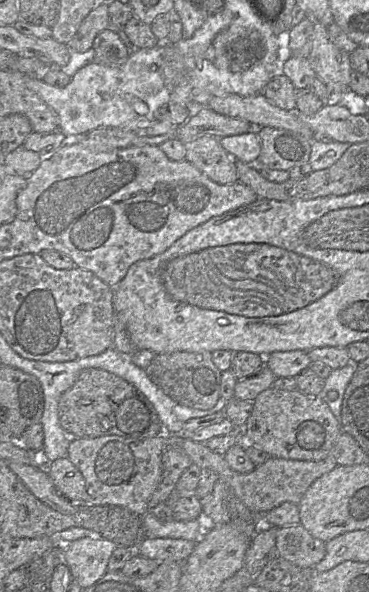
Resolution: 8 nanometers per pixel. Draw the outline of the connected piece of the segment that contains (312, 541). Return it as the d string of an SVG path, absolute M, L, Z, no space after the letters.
M302 525L277 528L277 557L300 568L313 569L326 554L326 543L314 538Z

